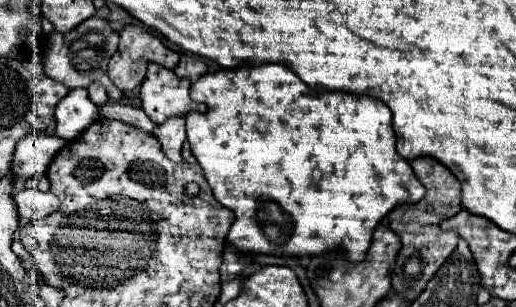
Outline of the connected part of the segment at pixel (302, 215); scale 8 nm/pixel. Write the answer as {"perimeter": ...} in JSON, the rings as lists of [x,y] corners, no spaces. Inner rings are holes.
{"perimeter":[[[242,65],[234,69],[220,69],[214,73],[204,75],[204,79],[198,79],[190,87],[190,95],[194,101],[206,103],[206,113],[194,113],[190,111],[186,115],[186,133],[188,143],[192,147],[192,153],[196,161],[200,163],[208,185],[212,187],[214,197],[228,209],[234,211],[236,221],[230,227],[230,233],[226,237],[228,243],[232,243],[236,249],[246,253],[272,253],[272,255],[320,255],[328,249],[334,249],[342,245],[348,251],[348,261],[362,261],[366,257],[366,251],[372,241],[372,233],[376,225],[400,203],[416,203],[424,197],[426,189],[416,179],[410,163],[398,155],[396,151],[396,135],[392,131],[392,117],[388,107],[368,95],[354,95],[344,91],[316,91],[308,87],[296,73],[292,73],[284,65]],[[314,169],[320,169],[322,177],[320,183],[312,183]]]}

